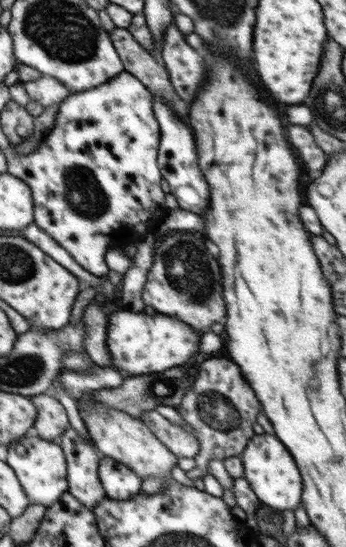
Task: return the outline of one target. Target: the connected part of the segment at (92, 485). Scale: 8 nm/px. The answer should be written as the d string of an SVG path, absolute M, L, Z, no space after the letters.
M71 426L56 441L66 456L68 491L93 512L106 497L98 475L100 452Z

